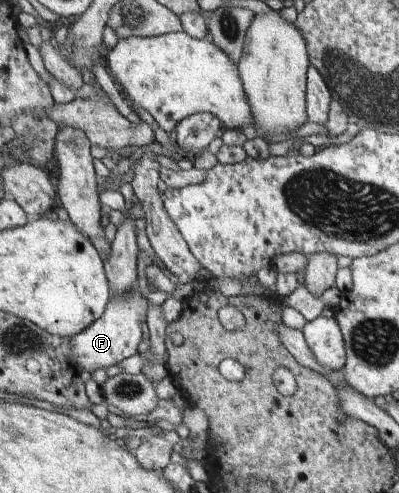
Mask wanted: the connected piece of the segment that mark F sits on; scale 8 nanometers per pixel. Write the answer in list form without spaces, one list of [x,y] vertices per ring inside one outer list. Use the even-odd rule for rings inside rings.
[[[135,286],[127,295],[113,296],[106,306],[105,312],[95,322],[92,322],[83,332],[70,338],[72,341],[72,356],[69,362],[77,370],[93,372],[98,368],[121,363],[125,358],[137,353],[137,346],[141,340],[143,326],[149,301],[143,298]]]

